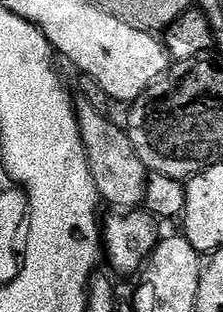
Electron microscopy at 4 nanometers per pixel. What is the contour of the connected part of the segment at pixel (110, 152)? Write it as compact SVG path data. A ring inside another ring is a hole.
M83 101L77 102L75 108L82 145L86 149L90 177L94 177L97 196L103 202L105 199L112 209L119 209L124 213L137 210L143 204L150 172L138 157L127 130L121 124L119 127L115 118L100 115L93 106Z

